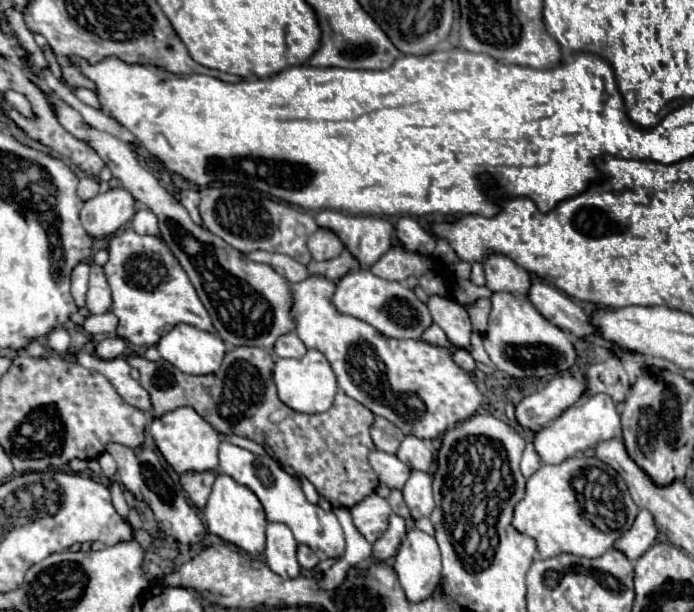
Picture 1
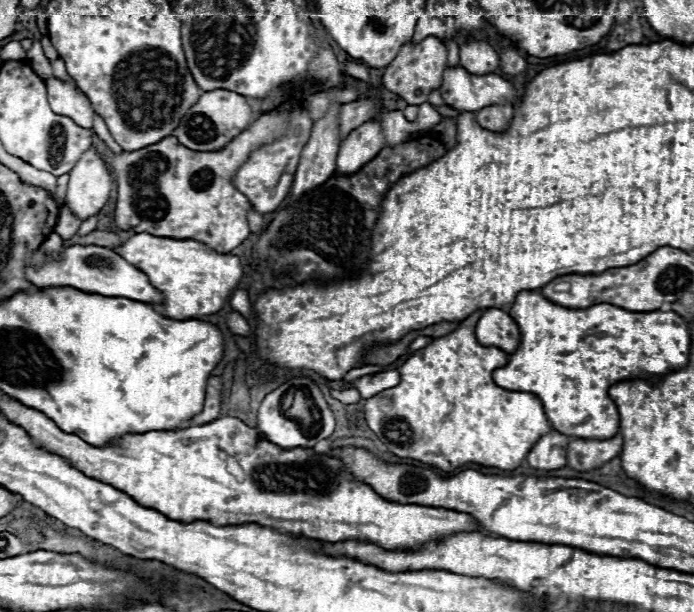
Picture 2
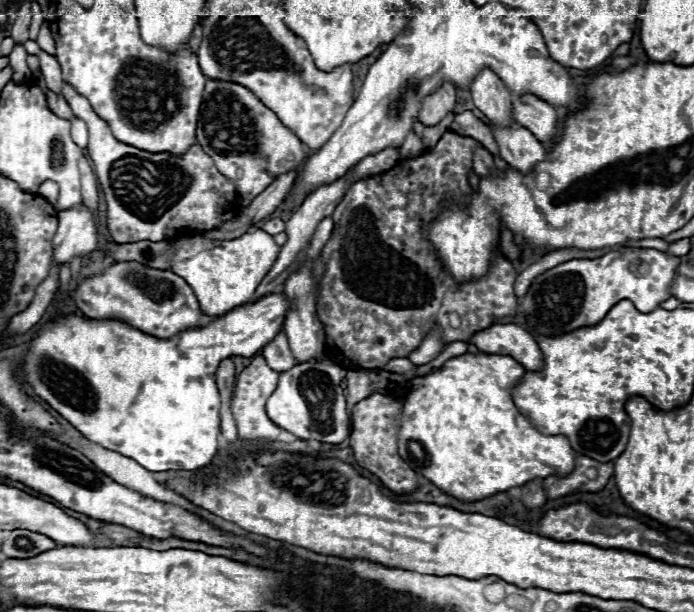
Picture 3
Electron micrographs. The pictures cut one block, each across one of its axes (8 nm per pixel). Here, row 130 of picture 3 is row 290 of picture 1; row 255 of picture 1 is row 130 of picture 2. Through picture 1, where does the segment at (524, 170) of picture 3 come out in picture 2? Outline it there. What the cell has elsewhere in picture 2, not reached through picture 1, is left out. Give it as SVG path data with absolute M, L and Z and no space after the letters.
M494 104L486 106L476 112L476 118L482 128L492 132L502 132L508 128L508 124L514 118L514 106L512 104Z

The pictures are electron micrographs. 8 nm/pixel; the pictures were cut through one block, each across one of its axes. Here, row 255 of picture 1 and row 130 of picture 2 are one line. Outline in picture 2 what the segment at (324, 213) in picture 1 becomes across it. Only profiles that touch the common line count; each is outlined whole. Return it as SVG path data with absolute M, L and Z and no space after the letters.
M378 120L364 122L354 128L342 142L338 152L338 174L354 174L384 148L382 124Z

